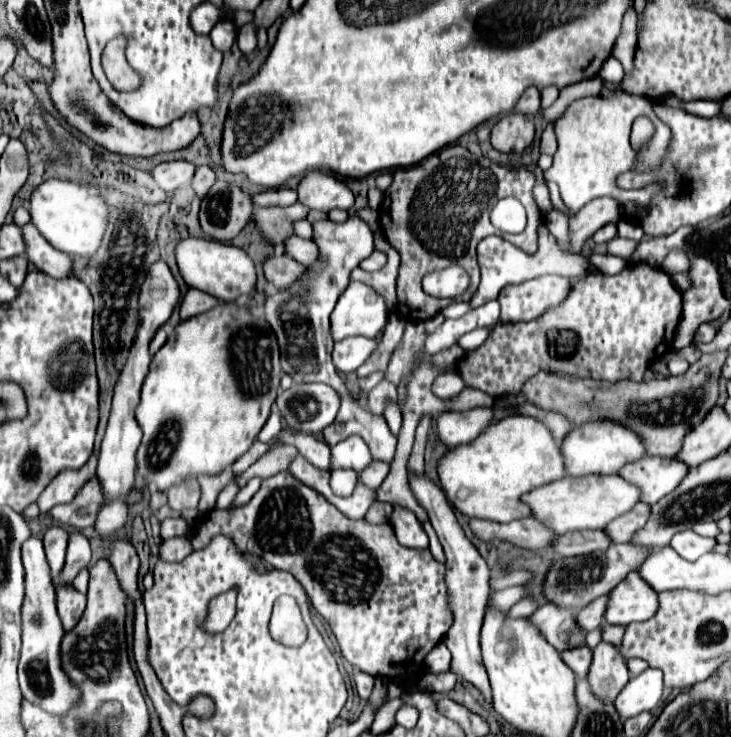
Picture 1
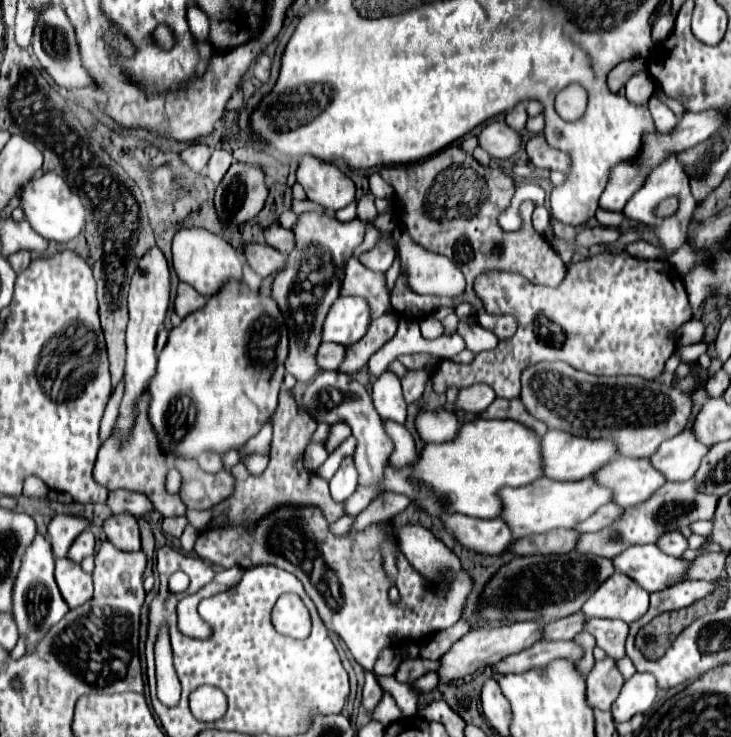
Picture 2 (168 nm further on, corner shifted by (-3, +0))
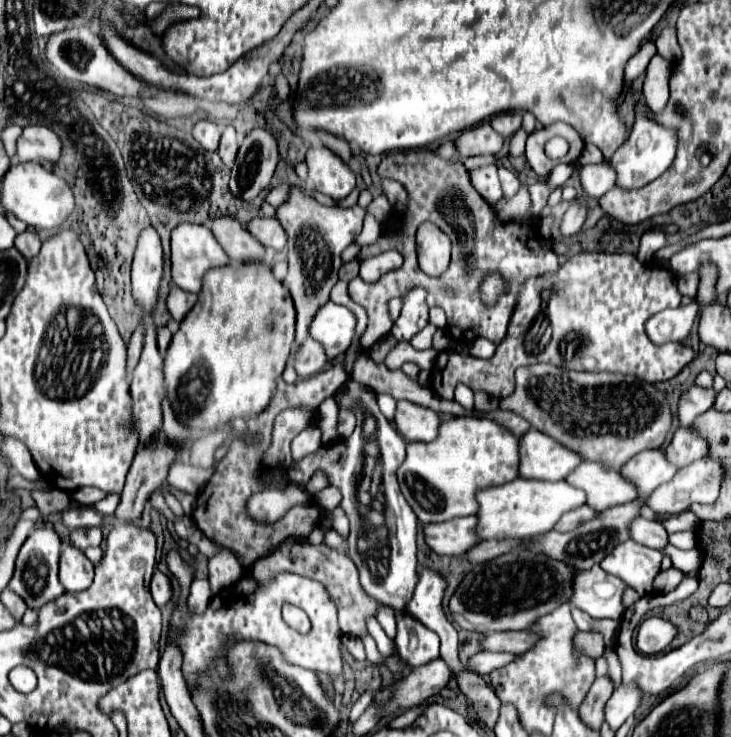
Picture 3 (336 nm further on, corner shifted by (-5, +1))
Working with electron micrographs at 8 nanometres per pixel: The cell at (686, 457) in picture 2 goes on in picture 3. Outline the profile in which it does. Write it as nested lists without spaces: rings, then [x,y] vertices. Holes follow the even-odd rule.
[[[662,447],[640,451],[634,459],[630,459],[622,467],[622,475],[638,483],[640,497],[652,493],[664,483],[670,483],[670,479],[676,473],[678,473],[678,467],[666,459],[666,451]]]

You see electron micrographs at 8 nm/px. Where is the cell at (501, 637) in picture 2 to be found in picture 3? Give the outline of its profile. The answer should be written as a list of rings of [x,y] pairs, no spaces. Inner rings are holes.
[[[438,657],[426,665],[414,667],[408,675],[404,675],[394,685],[380,689],[374,701],[386,703],[386,715],[390,715],[398,707],[410,709],[422,705],[432,695],[438,695],[448,685],[450,679],[452,679],[452,671],[448,663],[442,657]]]

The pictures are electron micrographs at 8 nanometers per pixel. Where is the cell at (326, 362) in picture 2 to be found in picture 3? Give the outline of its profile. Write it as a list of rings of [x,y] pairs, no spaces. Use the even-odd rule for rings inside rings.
[[[308,337],[306,343],[296,351],[296,371],[300,377],[320,373],[328,365],[328,361],[330,359],[326,357],[324,347],[312,337]]]

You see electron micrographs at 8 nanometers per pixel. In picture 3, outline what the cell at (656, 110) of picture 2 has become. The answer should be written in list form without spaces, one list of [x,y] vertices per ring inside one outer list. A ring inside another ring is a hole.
[[[654,55],[646,75],[644,75],[644,101],[652,109],[652,113],[662,113],[668,103],[668,77],[670,77],[670,61]]]

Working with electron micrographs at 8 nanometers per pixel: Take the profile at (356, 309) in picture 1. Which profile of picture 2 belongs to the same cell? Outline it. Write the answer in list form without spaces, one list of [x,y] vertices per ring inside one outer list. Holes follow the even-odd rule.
[[[340,296],[324,320],[322,342],[352,346],[366,334],[368,326],[370,310],[366,300],[358,296]]]

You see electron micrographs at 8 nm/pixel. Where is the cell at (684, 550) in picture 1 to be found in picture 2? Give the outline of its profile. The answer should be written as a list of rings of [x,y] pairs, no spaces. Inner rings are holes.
[[[666,532],[666,536],[660,536],[660,540],[656,542],[656,546],[670,556],[682,556],[682,552],[686,550],[686,538],[680,532]]]

